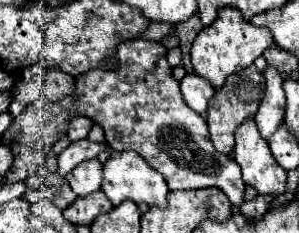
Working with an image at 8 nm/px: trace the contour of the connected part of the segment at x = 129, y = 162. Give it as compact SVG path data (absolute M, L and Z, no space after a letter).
M125 150L125 152L113 152L109 160L103 164L103 184L101 190L107 194L113 206L119 206L123 200L133 200L135 204L149 204L149 206L167 206L167 194L169 188L163 180L163 176L151 168L137 152Z

